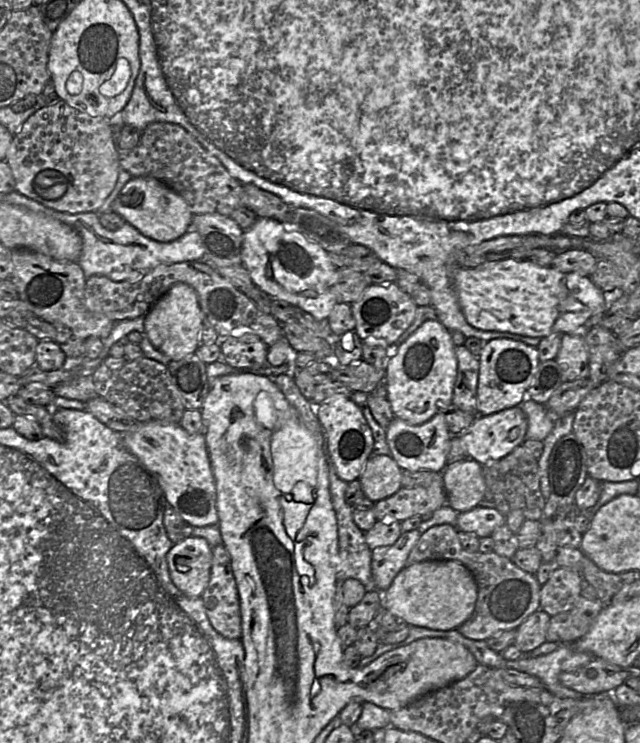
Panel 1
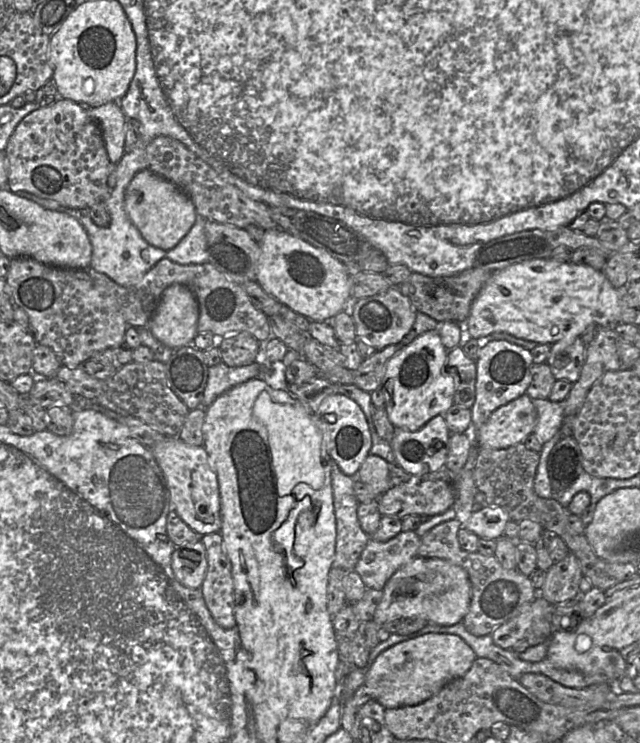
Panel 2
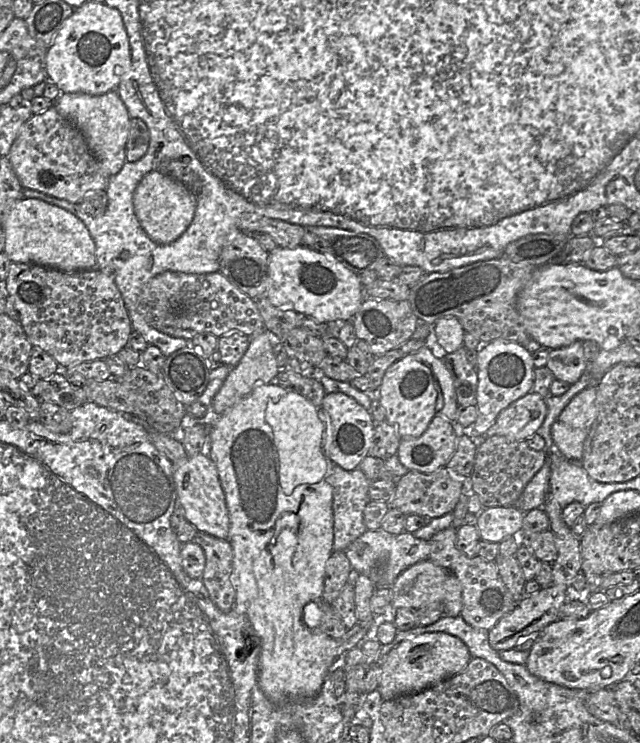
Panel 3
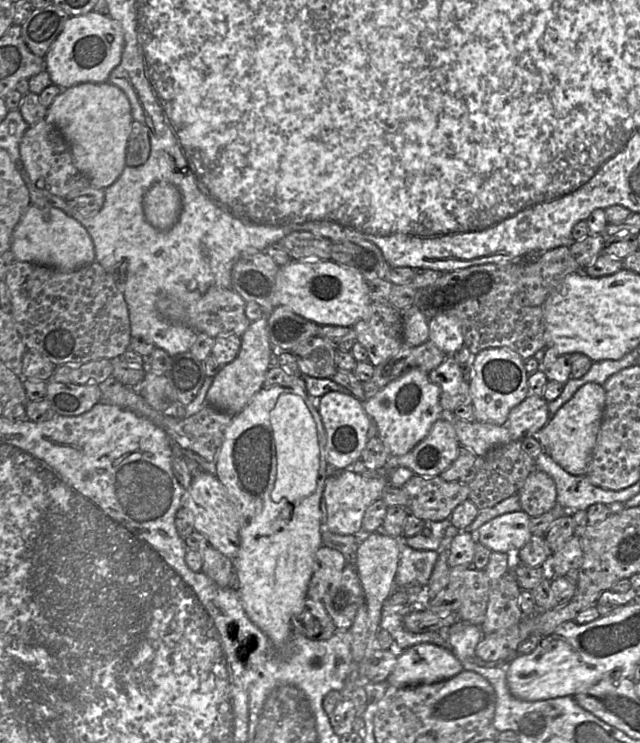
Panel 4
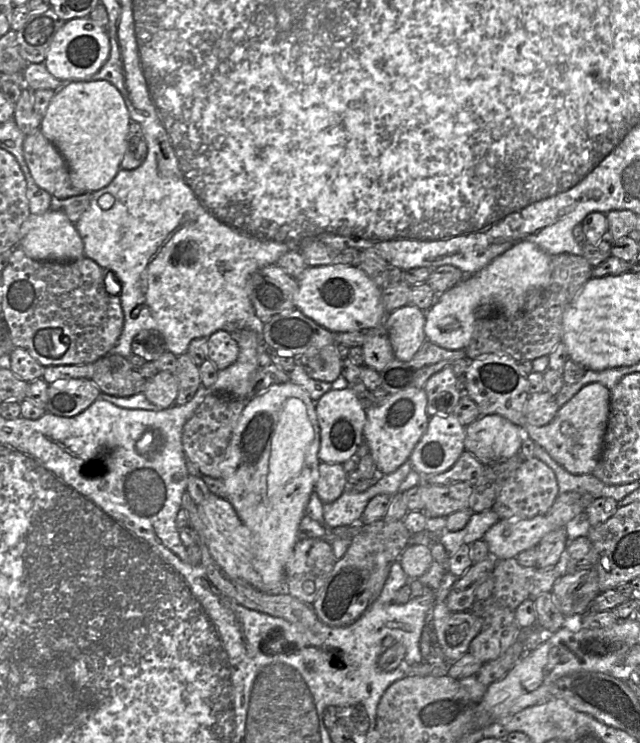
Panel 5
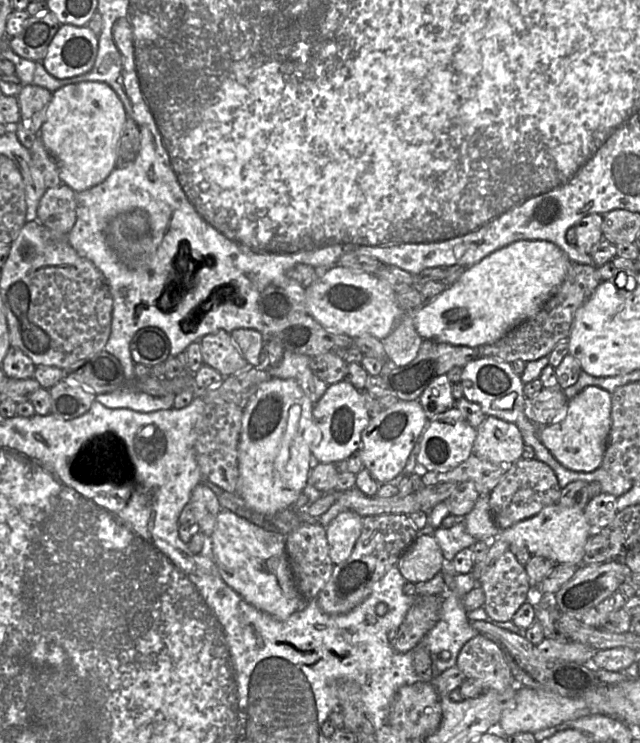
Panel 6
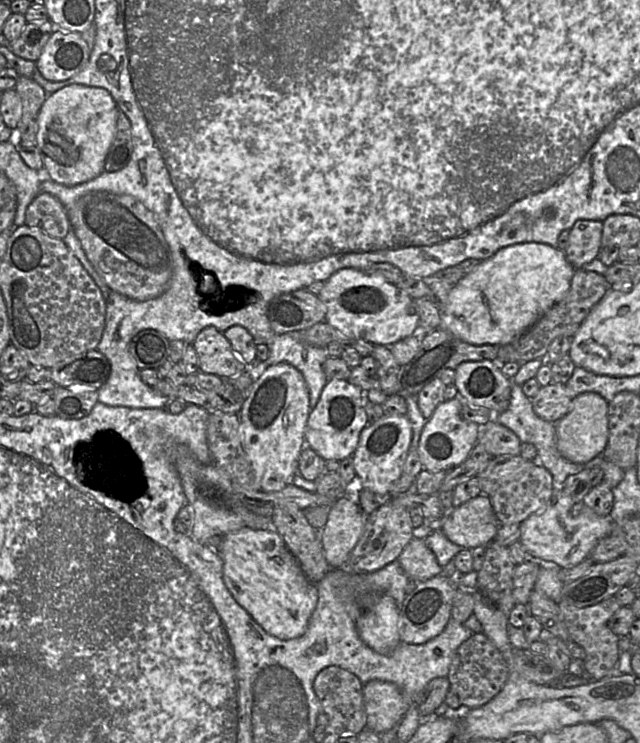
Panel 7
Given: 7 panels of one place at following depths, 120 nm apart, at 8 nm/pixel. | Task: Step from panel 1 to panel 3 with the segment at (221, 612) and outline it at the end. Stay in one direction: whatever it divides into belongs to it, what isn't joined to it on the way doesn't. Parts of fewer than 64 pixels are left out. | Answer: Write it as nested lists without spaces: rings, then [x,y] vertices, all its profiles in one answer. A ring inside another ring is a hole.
[[[196,532],[193,542],[198,544],[205,554],[205,569],[202,581],[215,606],[223,612],[235,607],[235,587],[233,585],[233,549],[228,539],[220,539],[204,532]]]

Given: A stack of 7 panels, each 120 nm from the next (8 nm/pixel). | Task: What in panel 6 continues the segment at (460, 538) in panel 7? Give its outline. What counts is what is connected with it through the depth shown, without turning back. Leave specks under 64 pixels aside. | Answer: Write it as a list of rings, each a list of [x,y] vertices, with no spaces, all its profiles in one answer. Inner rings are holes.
[[[480,496],[473,509],[463,517],[467,532],[477,541],[491,541],[500,529],[495,524],[489,505],[489,496]]]

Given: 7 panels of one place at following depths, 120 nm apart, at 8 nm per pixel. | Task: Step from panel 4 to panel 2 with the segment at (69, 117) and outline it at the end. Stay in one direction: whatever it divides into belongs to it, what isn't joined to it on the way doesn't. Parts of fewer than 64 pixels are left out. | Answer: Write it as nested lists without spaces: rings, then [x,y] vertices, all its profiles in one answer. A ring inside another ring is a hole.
[[[109,102],[87,109],[101,129],[109,160],[116,165],[125,153],[126,136],[126,116],[119,102]]]

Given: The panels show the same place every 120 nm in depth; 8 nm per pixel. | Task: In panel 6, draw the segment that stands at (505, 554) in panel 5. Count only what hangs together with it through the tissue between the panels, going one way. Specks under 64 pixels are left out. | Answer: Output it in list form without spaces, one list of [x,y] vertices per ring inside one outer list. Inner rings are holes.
[[[558,503],[544,507],[538,514],[501,529],[497,537],[509,543],[509,550],[527,550],[532,556],[543,556],[556,564],[580,566],[584,546],[593,533],[583,510],[561,506]]]

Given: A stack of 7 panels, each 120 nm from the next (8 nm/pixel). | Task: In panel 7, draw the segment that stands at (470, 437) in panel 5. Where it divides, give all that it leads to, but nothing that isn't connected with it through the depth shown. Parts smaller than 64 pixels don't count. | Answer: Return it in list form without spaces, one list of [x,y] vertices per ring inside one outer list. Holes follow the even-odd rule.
[[[490,421],[487,425],[480,427],[477,443],[481,444],[492,457],[520,454],[522,442],[509,428],[496,421]]]

